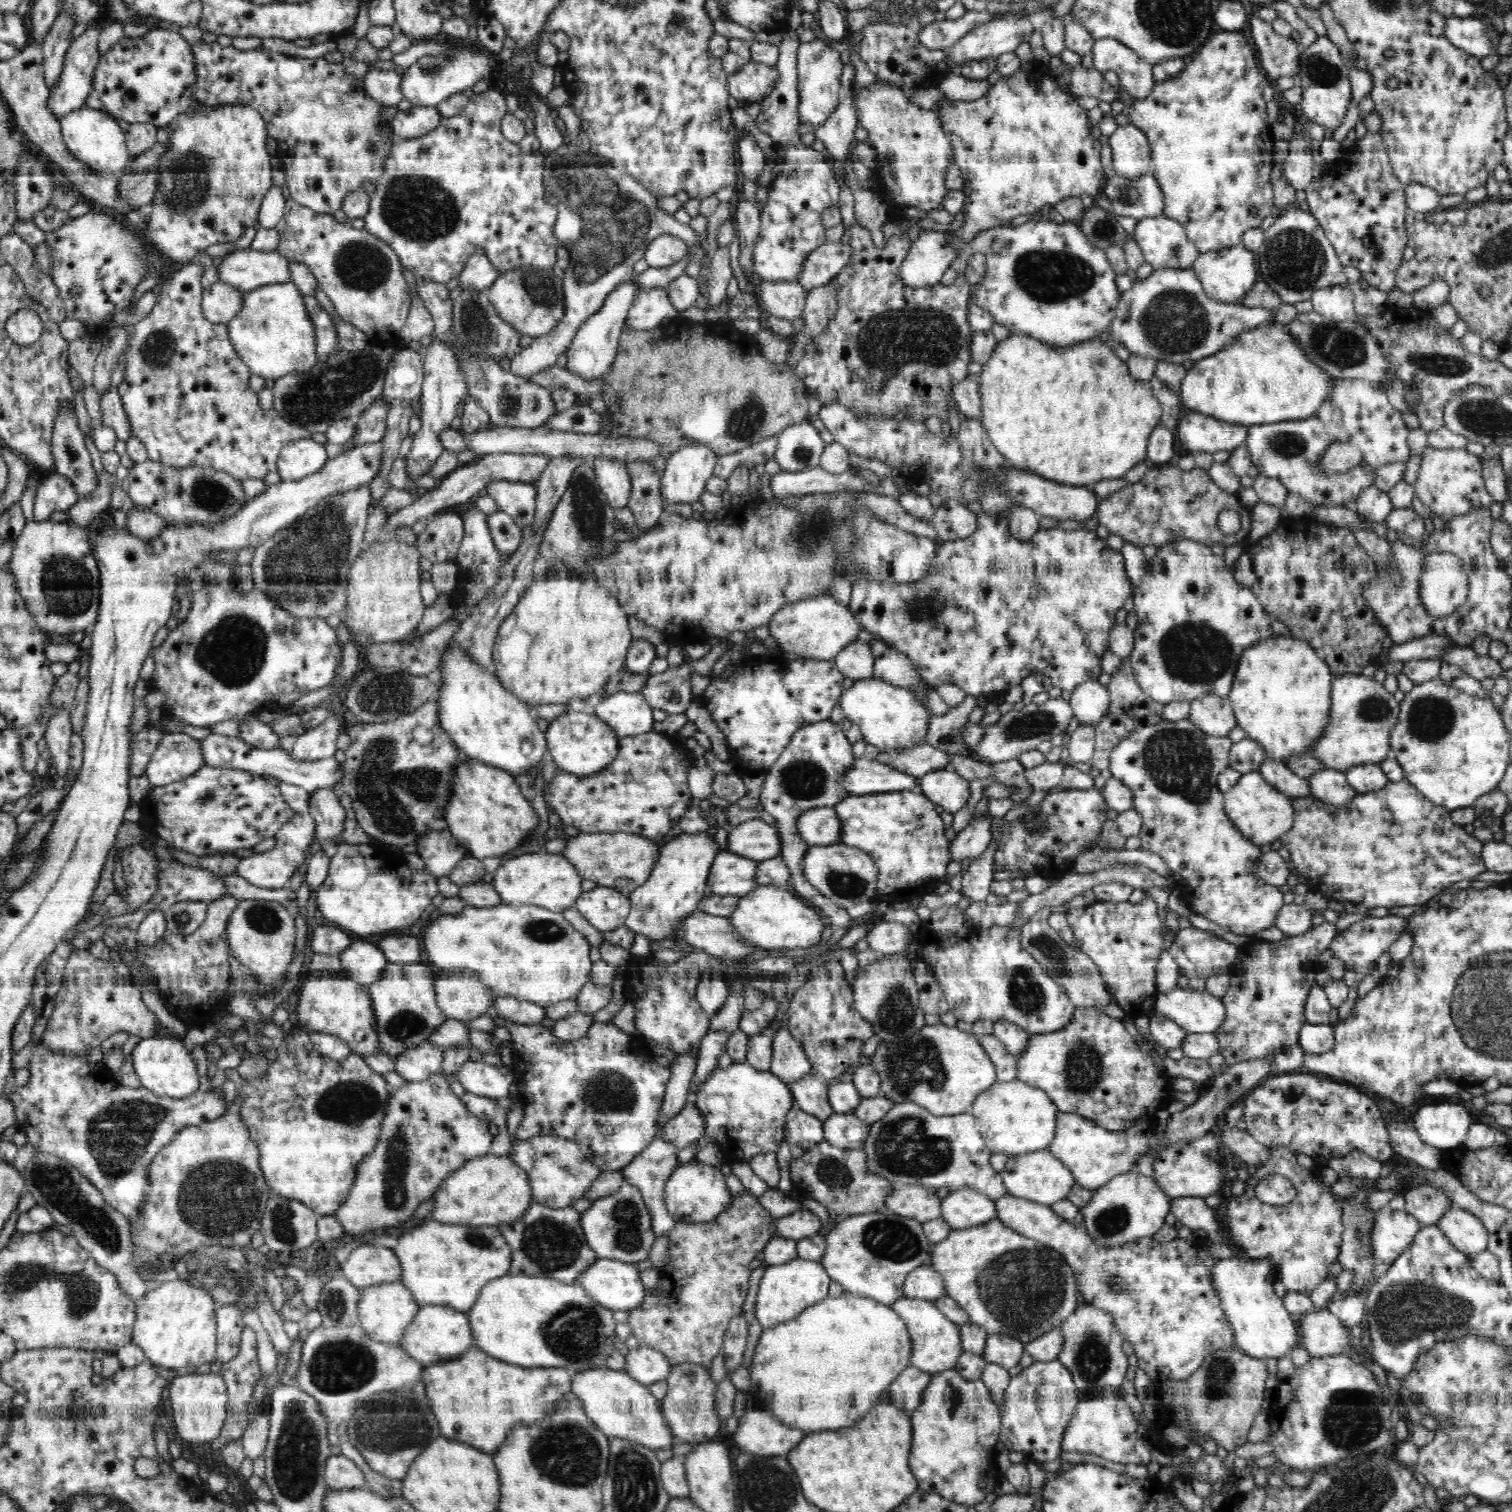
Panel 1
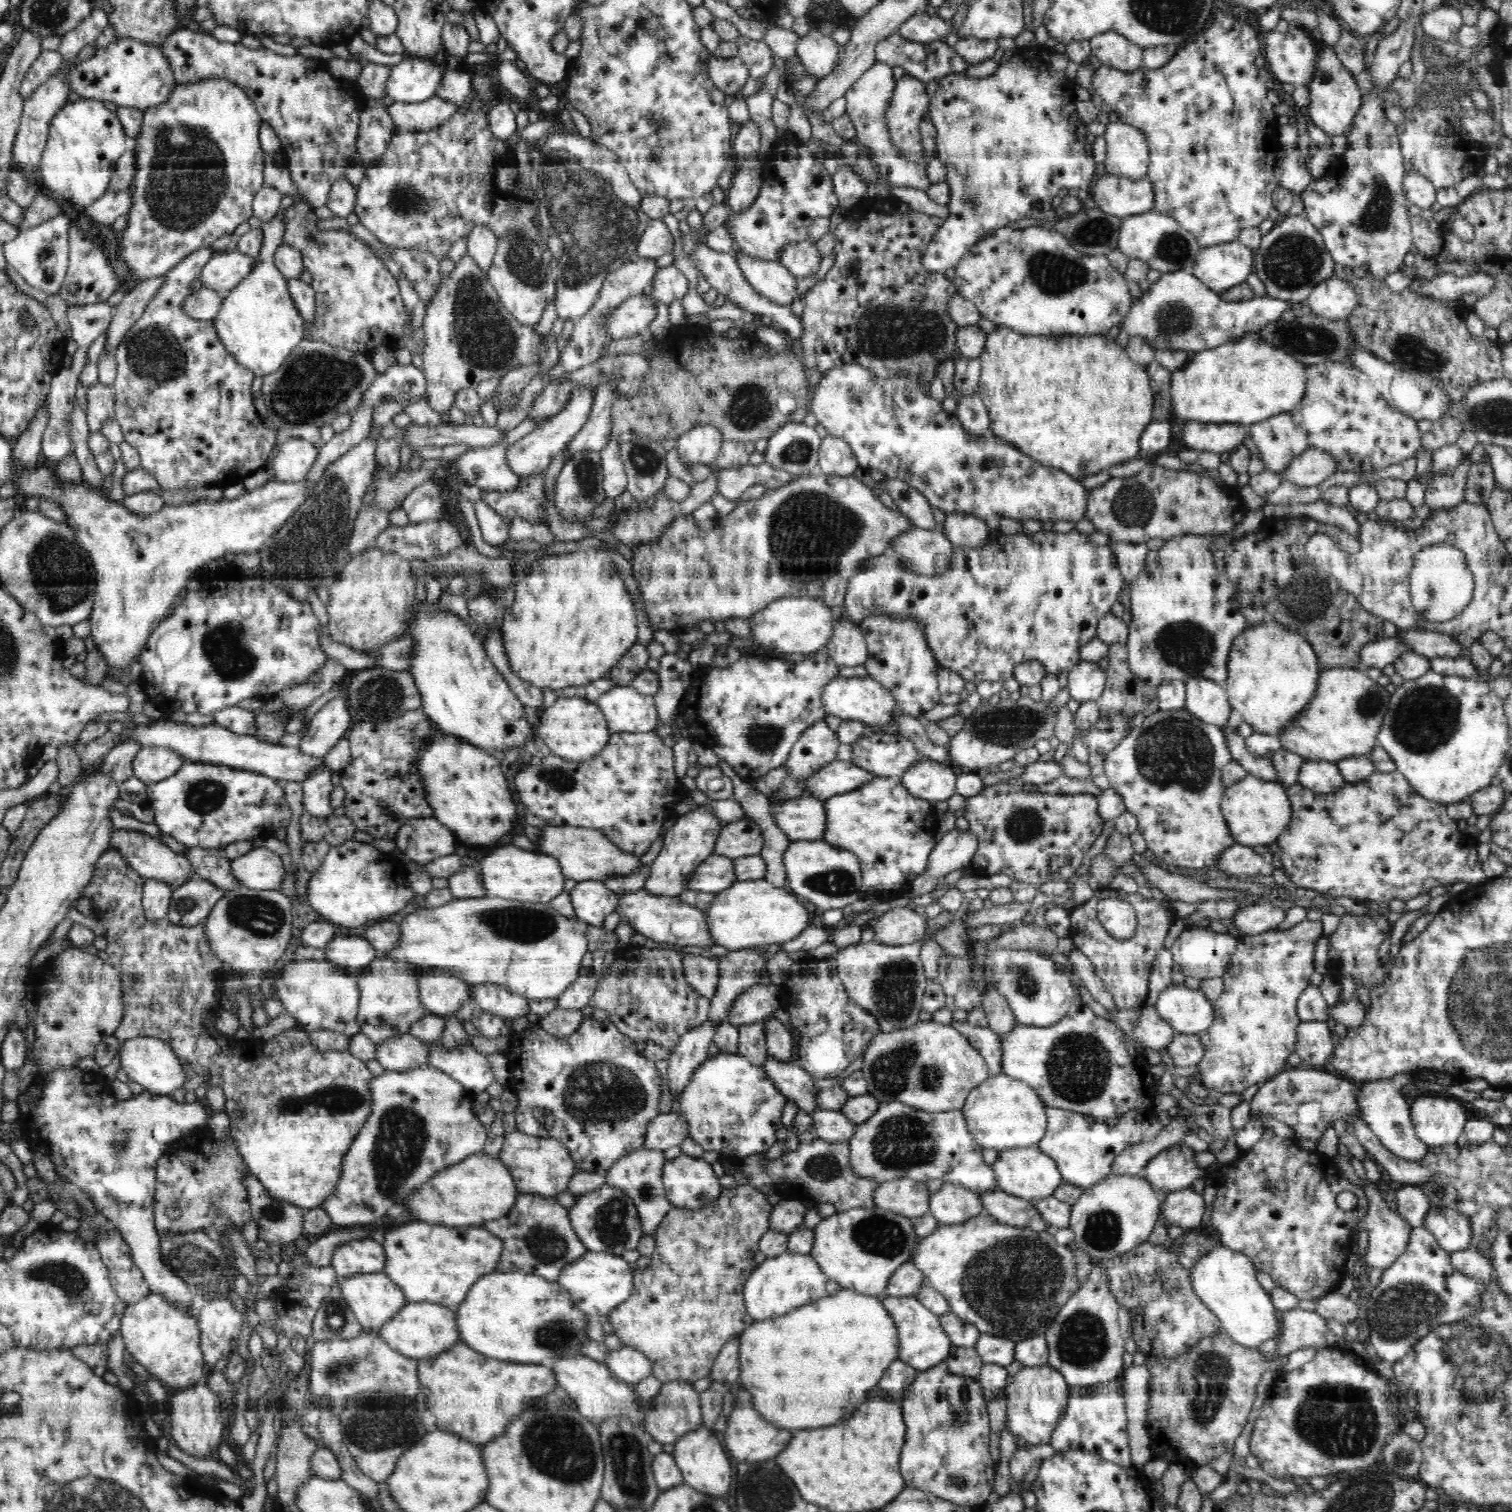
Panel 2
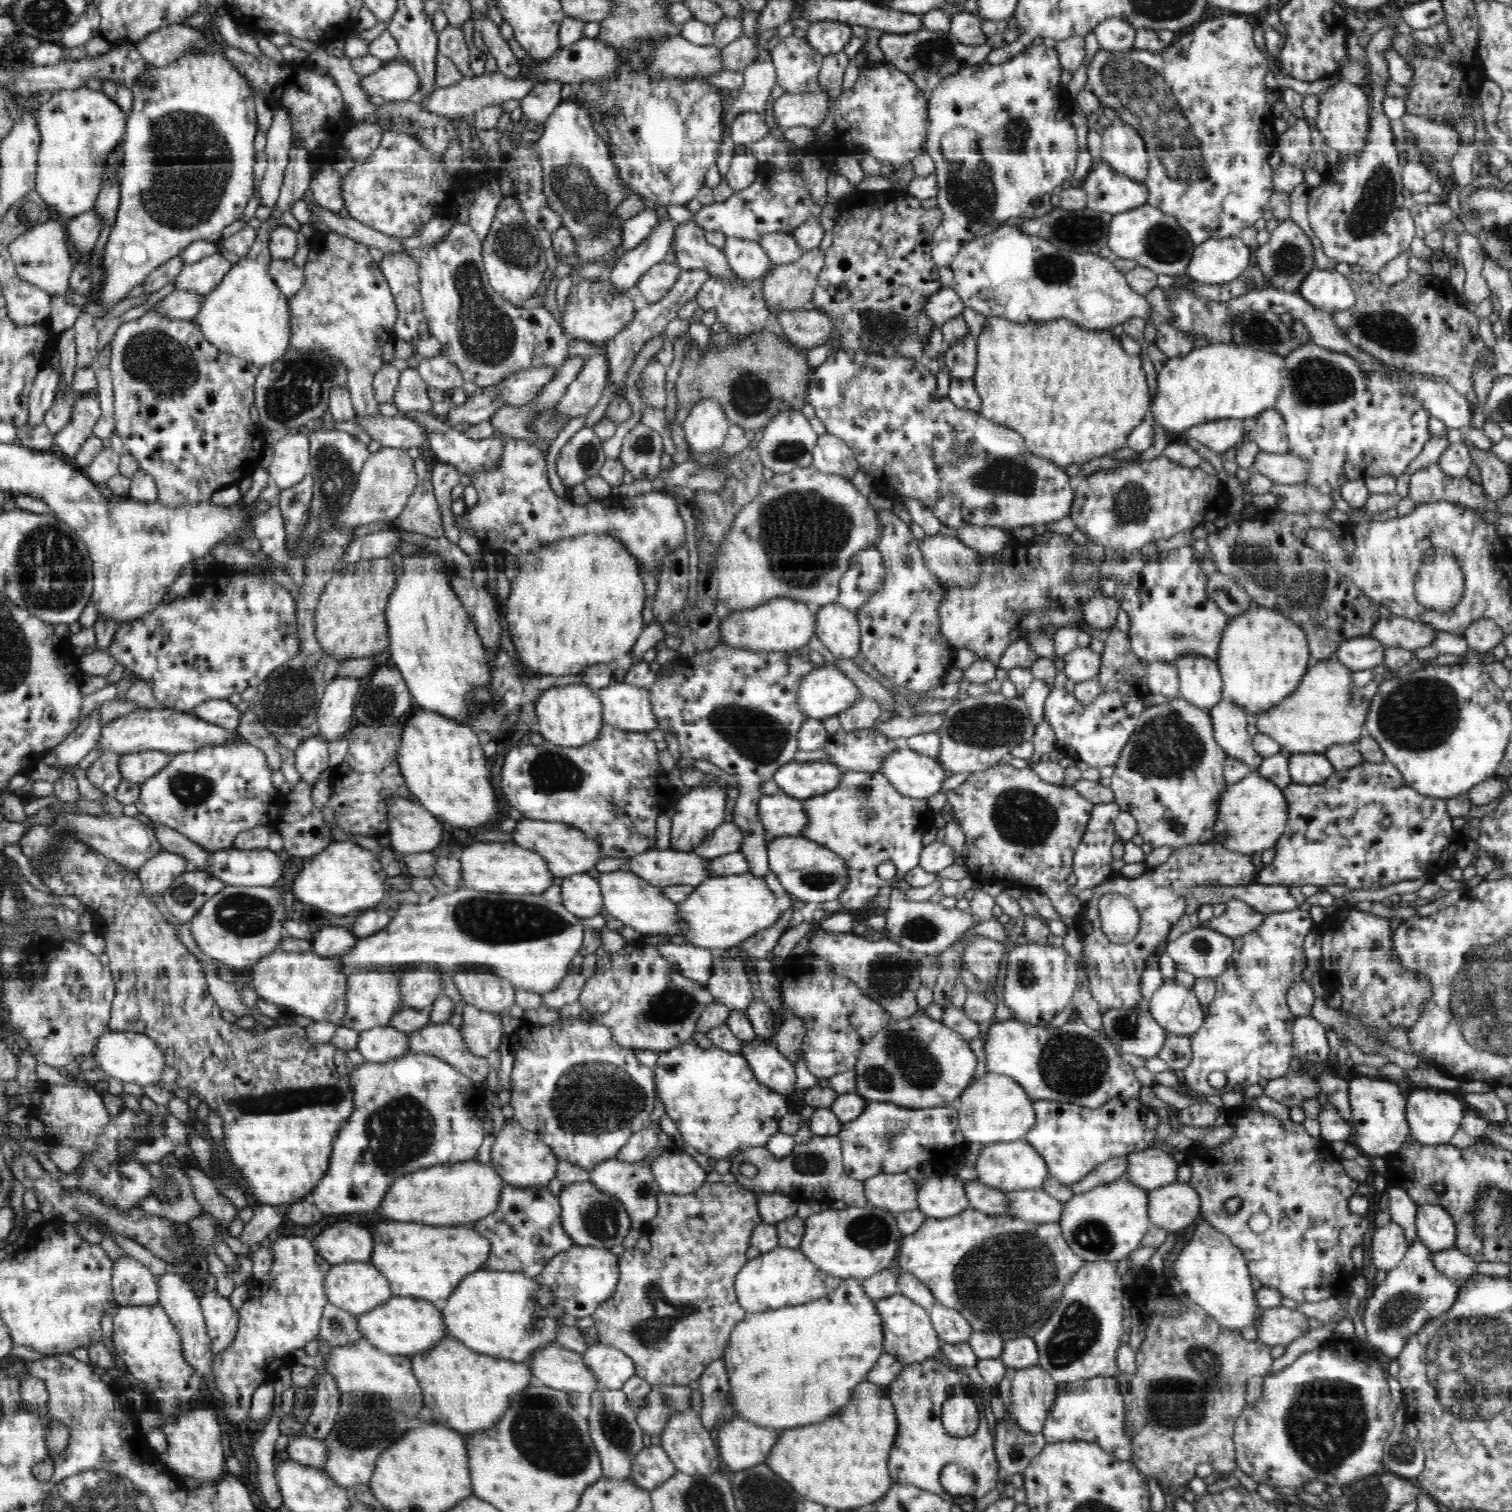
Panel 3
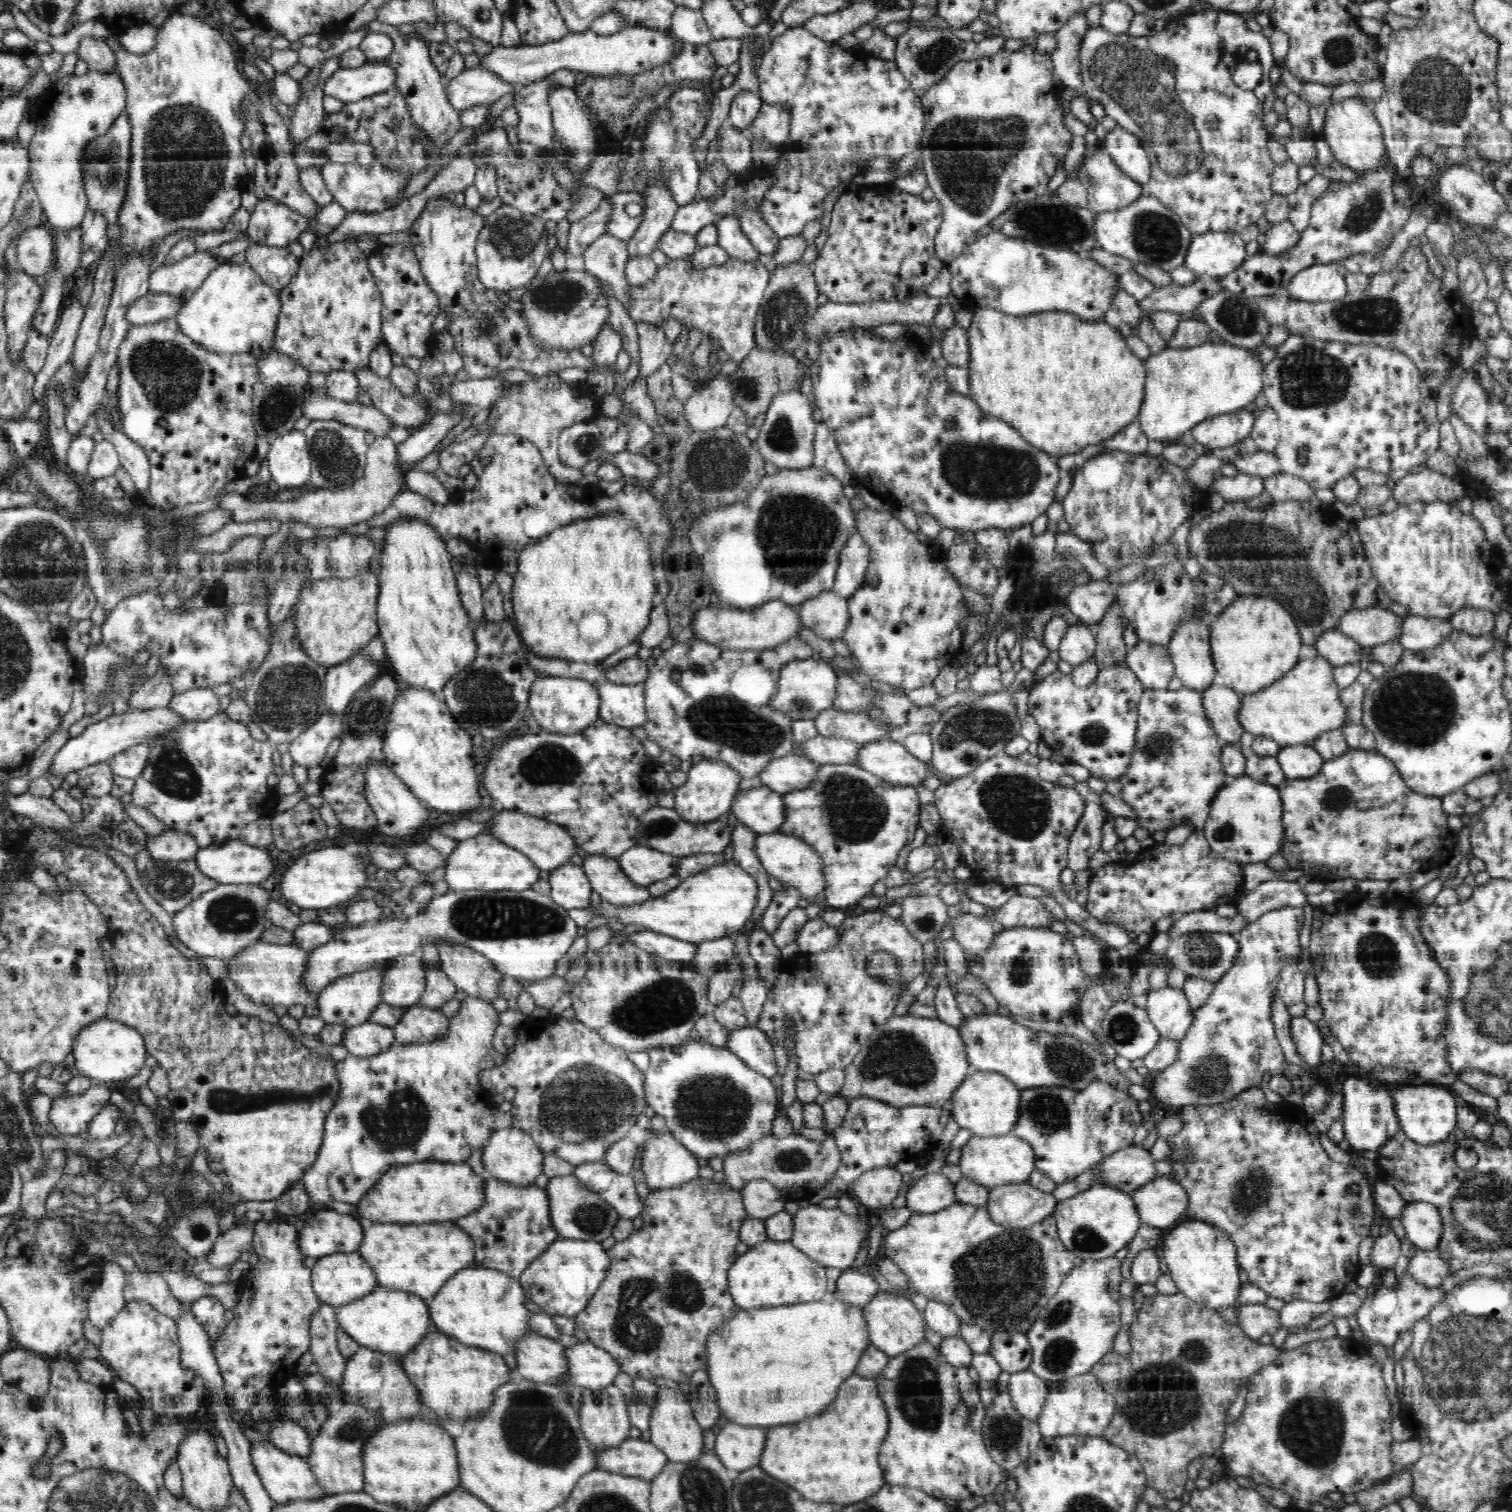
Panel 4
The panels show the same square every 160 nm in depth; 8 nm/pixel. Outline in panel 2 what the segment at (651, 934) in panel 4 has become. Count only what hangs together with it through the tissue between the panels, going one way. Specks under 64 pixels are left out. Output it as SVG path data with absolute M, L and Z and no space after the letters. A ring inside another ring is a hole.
M684 953L681 956L685 979L696 993L708 998L714 996L719 979L718 960L714 958Z

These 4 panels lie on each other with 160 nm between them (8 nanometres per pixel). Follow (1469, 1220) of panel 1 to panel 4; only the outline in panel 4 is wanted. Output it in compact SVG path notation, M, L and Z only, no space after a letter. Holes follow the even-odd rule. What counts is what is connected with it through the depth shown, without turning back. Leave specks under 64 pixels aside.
M1409 1202L1399 1219L1406 1238L1418 1249L1436 1249L1442 1234L1442 1219L1438 1209L1426 1202Z

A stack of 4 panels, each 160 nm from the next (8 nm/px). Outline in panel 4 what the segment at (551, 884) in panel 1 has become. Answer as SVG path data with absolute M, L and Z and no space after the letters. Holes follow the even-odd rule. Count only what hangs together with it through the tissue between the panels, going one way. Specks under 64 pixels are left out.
M486 833L458 841L456 848L446 857L446 864L443 866L444 880L450 891L523 891L530 889L531 884L540 878L540 869L523 852Z

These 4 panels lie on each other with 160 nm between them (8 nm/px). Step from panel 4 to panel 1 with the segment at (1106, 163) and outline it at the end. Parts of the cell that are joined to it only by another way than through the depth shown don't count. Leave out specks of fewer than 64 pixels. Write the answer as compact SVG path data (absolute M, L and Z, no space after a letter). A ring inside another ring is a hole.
M1152 172L1134 179L1116 175L1107 180L1102 191L1102 195L1110 199L1112 212L1117 216L1132 216L1140 220L1164 213L1164 194Z

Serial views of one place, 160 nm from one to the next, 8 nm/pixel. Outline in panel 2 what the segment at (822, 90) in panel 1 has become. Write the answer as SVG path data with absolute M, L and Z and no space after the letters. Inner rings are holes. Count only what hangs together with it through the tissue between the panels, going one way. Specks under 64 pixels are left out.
M812 28L798 40L798 55L806 75L823 79L834 70L840 62L838 44L823 32L821 28Z

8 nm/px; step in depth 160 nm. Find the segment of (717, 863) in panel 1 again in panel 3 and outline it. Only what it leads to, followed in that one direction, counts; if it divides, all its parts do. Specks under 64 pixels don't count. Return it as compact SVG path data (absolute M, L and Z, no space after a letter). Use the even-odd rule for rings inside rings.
M652 847L628 858L625 869L652 886L698 886L712 877L707 871L707 859L694 853L684 853Z

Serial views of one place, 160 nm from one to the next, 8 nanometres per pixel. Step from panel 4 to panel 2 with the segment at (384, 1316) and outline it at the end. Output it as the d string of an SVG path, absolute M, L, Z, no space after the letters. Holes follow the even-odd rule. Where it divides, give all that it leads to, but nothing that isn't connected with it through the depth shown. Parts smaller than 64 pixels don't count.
M408 1302L398 1314L374 1331L390 1348L413 1359L427 1359L447 1351L454 1343L461 1341L456 1326L455 1308L433 1302Z

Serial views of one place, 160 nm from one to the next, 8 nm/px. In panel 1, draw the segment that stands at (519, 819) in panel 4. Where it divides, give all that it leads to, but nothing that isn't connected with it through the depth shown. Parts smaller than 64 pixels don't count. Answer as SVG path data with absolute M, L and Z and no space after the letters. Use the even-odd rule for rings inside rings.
M627 832L582 833L571 836L565 842L561 855L570 861L584 880L593 880L598 886L630 894L650 876L652 867L659 857L660 843L657 840L644 838Z

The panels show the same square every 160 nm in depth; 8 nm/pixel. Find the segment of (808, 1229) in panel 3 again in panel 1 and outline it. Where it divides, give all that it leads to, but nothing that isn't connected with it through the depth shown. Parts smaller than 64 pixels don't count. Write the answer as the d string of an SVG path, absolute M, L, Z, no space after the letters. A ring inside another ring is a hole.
M890 1210L848 1217L836 1223L834 1229L825 1235L825 1239L826 1250L820 1263L831 1276L831 1280L840 1283L845 1291L866 1296L887 1305L905 1296L903 1282L908 1273L914 1272L920 1266L930 1266L930 1260L932 1260L933 1243L925 1235L922 1223L907 1216L897 1215Z

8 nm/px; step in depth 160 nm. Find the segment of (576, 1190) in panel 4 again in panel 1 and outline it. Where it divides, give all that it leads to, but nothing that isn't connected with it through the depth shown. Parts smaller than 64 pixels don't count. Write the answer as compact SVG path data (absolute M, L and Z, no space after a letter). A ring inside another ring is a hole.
M625 1183L618 1192L592 1201L590 1208L581 1212L580 1224L587 1243L599 1258L633 1265L648 1259L649 1250L656 1238L651 1229L651 1213L644 1204L642 1193Z

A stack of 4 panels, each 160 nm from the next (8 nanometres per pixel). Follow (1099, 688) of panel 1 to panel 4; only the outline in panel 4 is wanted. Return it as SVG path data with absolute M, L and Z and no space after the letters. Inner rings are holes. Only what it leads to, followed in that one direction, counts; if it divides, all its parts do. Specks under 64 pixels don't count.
M1082 622L1068 626L1058 650L1060 659L1072 667L1094 659L1097 645L1094 631L1095 627Z

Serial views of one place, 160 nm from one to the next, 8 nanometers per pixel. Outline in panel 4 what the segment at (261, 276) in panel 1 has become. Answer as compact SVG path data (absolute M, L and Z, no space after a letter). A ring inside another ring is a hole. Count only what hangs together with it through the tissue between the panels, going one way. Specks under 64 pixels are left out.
M196 252L178 262L160 265L149 278L149 291L158 294L172 294L178 298L182 294L193 293L207 279L222 260L205 252Z

